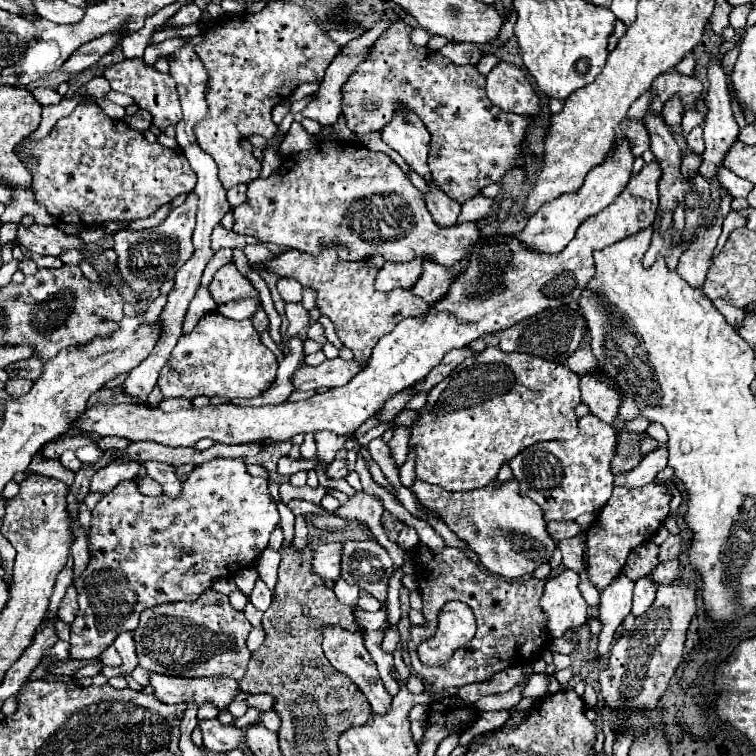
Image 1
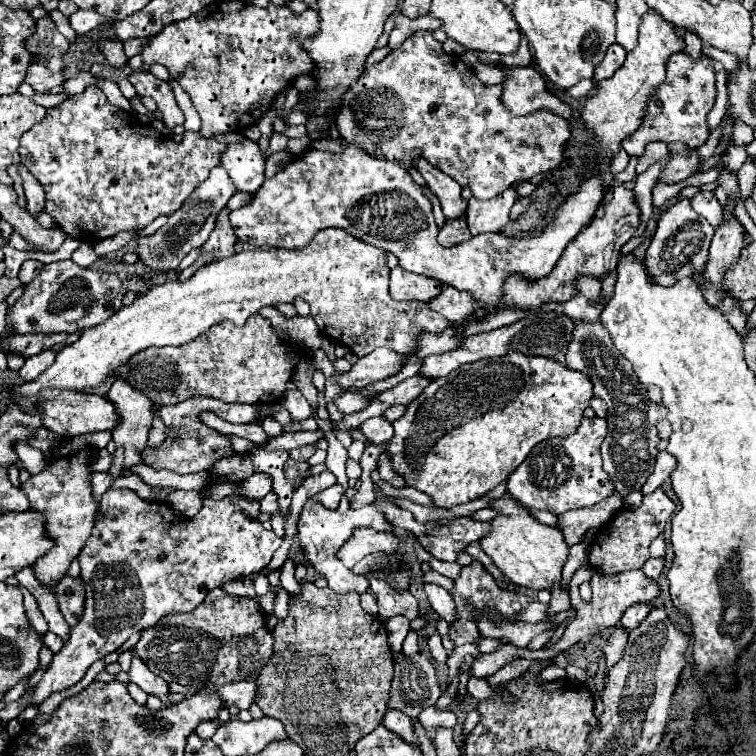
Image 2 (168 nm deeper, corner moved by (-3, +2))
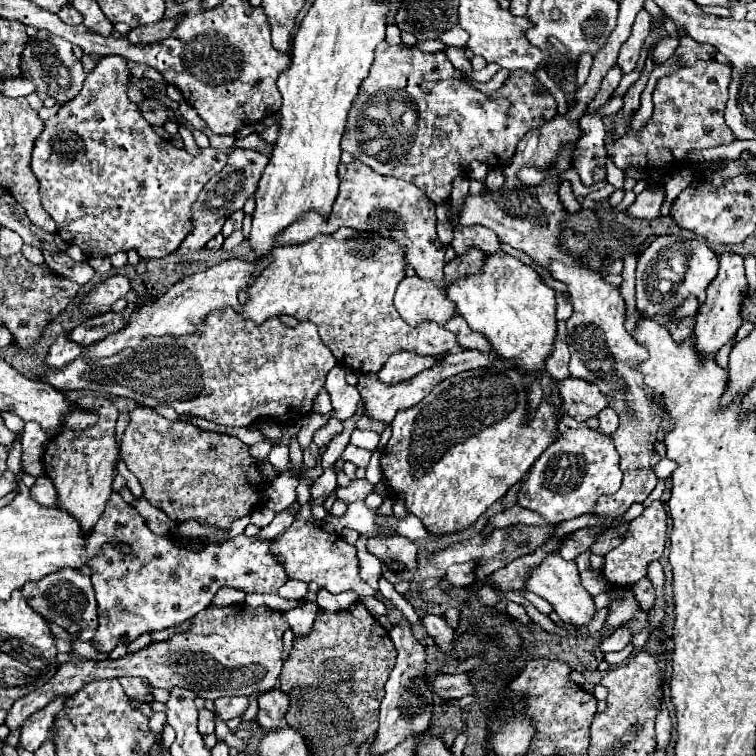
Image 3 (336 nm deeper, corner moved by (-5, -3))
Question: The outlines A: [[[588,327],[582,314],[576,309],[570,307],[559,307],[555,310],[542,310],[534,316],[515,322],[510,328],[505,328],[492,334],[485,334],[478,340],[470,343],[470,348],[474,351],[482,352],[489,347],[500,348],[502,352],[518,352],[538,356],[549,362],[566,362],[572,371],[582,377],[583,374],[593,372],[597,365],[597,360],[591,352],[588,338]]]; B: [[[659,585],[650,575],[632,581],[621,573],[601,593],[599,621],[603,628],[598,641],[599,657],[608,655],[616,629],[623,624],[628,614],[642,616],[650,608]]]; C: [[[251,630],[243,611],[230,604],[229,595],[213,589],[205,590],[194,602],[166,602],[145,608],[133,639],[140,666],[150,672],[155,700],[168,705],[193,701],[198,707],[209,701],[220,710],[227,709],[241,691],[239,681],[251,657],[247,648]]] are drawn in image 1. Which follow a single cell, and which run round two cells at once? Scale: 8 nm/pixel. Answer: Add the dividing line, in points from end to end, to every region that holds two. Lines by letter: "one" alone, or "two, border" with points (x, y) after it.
A: two, border (587, 337), (577, 349), (566, 361)
B: two, border (635, 581), (632, 590), (631, 613)
C: two, border (150, 673), (156, 671), (185, 677), (221, 675), (238, 681)

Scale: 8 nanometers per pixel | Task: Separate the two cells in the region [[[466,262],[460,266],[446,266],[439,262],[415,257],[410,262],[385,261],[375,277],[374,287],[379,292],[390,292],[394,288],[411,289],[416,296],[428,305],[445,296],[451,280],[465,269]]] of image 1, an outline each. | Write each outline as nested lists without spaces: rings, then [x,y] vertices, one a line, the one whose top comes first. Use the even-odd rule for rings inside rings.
[[[420,257],[410,262],[385,261],[375,277],[374,287],[379,292],[390,292],[394,288],[411,289],[422,272],[422,261]]]
[[[423,258],[422,272],[415,280],[415,284],[411,285],[411,292],[422,298],[428,305],[432,305],[435,300],[445,296],[451,280],[455,278],[457,273],[465,269],[466,262],[460,261],[460,266],[446,266],[439,262]]]

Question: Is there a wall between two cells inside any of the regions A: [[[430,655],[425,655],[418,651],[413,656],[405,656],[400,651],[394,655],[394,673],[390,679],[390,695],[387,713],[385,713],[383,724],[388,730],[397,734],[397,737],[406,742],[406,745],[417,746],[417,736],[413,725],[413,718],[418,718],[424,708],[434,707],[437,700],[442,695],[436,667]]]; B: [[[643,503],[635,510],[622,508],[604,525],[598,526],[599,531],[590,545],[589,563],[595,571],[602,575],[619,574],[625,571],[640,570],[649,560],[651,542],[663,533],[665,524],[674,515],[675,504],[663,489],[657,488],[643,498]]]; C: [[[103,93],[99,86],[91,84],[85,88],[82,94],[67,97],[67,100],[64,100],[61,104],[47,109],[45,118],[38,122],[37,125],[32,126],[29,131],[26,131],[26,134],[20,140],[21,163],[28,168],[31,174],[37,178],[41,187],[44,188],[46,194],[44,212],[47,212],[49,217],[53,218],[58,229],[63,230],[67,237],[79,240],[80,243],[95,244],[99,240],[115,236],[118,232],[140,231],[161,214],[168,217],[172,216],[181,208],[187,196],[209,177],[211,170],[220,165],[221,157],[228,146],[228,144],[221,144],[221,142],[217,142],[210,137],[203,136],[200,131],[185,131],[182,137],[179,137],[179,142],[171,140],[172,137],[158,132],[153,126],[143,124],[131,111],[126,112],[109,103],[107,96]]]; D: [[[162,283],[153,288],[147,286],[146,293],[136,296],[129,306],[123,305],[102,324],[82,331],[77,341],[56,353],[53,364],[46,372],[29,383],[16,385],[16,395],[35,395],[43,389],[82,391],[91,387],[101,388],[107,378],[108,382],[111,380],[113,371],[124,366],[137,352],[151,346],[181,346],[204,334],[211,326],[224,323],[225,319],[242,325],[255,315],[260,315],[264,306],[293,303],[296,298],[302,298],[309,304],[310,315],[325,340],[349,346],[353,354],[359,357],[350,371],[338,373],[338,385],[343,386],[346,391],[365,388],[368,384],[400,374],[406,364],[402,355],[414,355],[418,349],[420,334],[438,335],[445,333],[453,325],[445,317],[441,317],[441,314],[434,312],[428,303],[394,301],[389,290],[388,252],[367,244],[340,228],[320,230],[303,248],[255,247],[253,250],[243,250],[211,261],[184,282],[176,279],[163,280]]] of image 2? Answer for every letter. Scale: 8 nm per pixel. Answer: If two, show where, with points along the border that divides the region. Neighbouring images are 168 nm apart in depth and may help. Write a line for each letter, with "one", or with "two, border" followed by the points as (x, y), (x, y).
A: two, border (388, 709), (399, 709), (412, 719)
B: one
C: one
D: two, border (401, 355), (386, 346), (379, 346), (359, 358)

